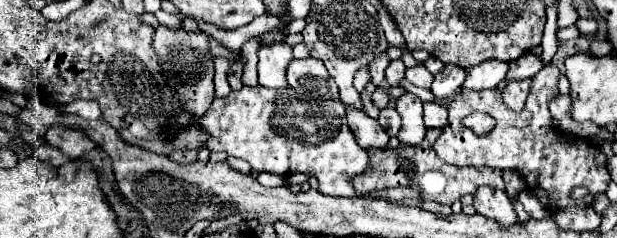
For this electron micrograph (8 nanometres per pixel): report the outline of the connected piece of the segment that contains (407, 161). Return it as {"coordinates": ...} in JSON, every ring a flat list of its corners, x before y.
{"coordinates":[[427,129,427,135,423,143,417,147,405,147,399,143,397,147,385,147,381,151,367,151,369,153,369,171,365,175,359,175,353,179,353,187,357,187,357,195,365,195,377,189,389,189,389,187,413,187,421,195,421,201,435,201,441,205,453,205,459,201,465,193,475,193,477,187,489,185,489,187,503,187,503,177,501,169,491,169,491,167,453,167,443,163,435,151,433,143,441,135,443,129]]}

